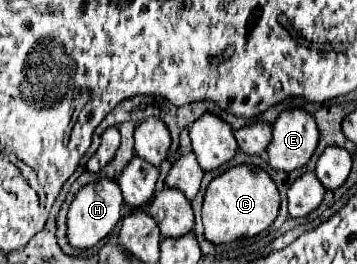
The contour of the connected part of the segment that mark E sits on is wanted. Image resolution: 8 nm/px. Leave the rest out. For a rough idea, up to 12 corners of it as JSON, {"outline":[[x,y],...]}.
{"outline":[[303,107],[273,123],[267,161],[295,171],[309,161],[317,123]]}

